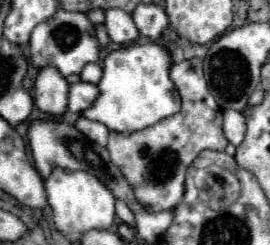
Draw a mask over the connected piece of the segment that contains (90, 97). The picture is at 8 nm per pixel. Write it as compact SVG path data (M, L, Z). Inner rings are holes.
M76 82L70 86L68 92L68 110L70 112L82 112L86 110L98 96L98 88L94 84L86 84L86 82Z

